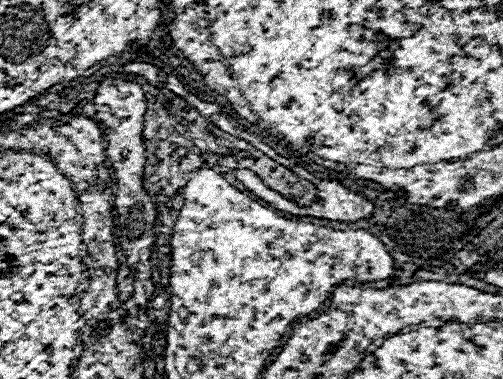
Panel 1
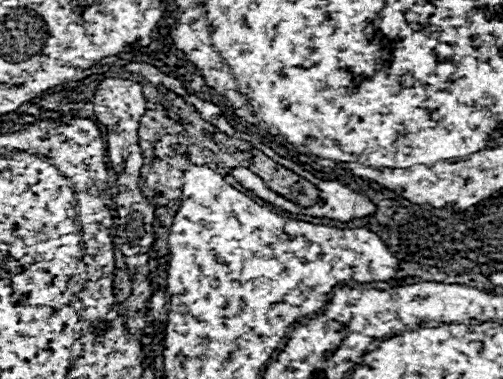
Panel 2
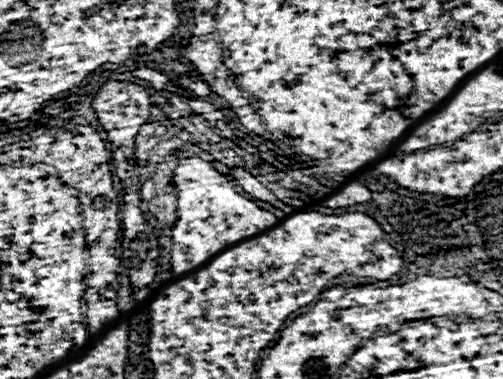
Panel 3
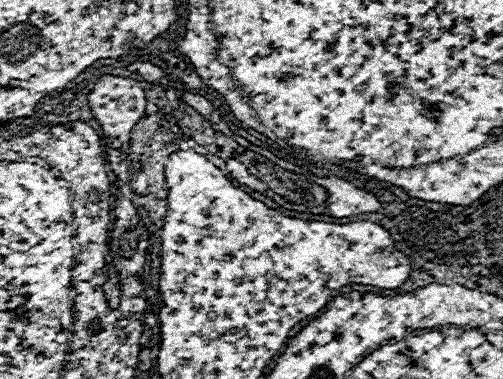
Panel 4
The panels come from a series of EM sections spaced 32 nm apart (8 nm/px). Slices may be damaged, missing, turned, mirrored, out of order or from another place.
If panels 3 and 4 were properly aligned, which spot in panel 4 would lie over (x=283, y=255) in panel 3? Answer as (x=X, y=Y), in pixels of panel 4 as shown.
(x=291, y=265)

